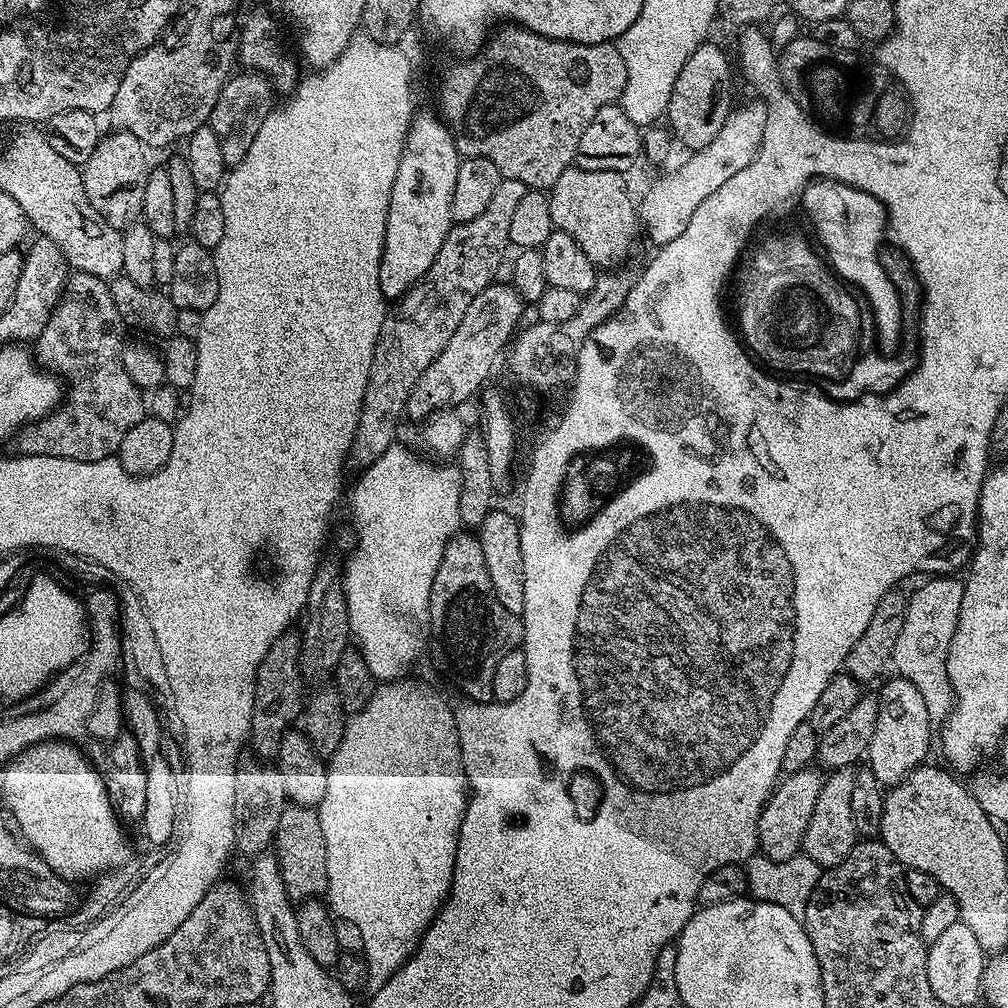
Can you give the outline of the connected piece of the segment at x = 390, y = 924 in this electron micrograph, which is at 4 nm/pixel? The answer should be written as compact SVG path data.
M411 678L395 679L384 682L377 687L376 693L366 702L361 712L355 713L345 723L342 742L338 750L327 761L326 794L320 825L322 834L326 834L326 874L328 875L328 891L326 903L337 917L354 922L359 927L361 949L364 954L364 964L368 967L369 993L377 992L383 984L400 971L403 964L412 957L416 945L424 937L424 932L432 924L432 919L439 912L448 892L452 888L454 874L454 858L458 850L458 834L464 821L464 812L468 809L468 775L464 773L464 763L460 757L460 739L456 733L456 718L453 709L432 688L424 684L415 684Z

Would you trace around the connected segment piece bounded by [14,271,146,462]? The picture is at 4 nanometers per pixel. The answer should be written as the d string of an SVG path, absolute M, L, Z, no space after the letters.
M73 271L64 287L64 295L50 314L50 322L34 341L34 352L39 363L45 369L55 370L66 381L66 395L62 403L47 416L25 424L16 433L14 445L16 444L15 451L19 455L57 456L78 462L94 462L115 457L119 453L122 438L126 438L126 434L130 434L130 430L134 430L134 426L138 426L138 422L146 415L146 400L142 389L131 380L126 366L123 365L123 352L126 347L124 332L126 325L119 316L114 298L111 297L109 281L94 274Z

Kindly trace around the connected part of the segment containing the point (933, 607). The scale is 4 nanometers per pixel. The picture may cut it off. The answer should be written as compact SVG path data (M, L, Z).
M940 574L925 580L928 581L913 596L907 597L906 622L902 622L898 642L894 642L890 664L893 669L896 667L895 675L912 682L918 694L922 694L933 722L943 722L952 713L954 703L950 674L946 674L946 658L962 610L964 580L952 574Z

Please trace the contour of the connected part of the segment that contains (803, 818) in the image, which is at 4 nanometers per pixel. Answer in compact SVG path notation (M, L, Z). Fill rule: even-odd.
M809 766L797 772L787 773L777 783L764 804L764 809L760 811L756 842L759 851L771 860L789 860L801 855L806 826L810 826L810 814L814 814L814 802L818 802L818 794L825 781L825 777L819 776L814 769L815 767Z

